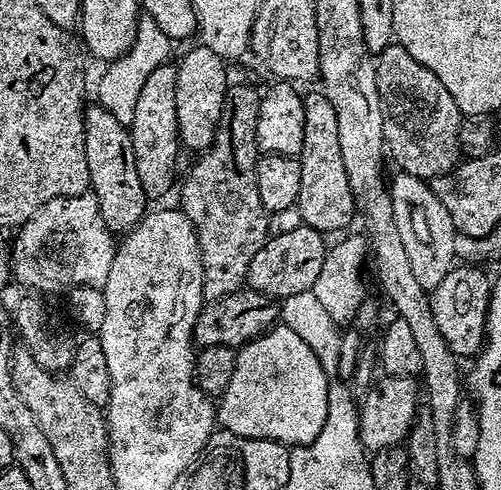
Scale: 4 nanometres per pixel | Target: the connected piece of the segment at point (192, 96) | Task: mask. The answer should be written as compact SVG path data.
M194 45L194 50L189 50L181 58L181 63L176 63L175 69L178 72L178 84L175 88L175 104L178 112L178 132L180 134L180 145L187 151L197 150L204 152L209 149L219 124L219 116L223 112L225 94L230 88L229 70L226 59L221 58L211 48L203 45Z

